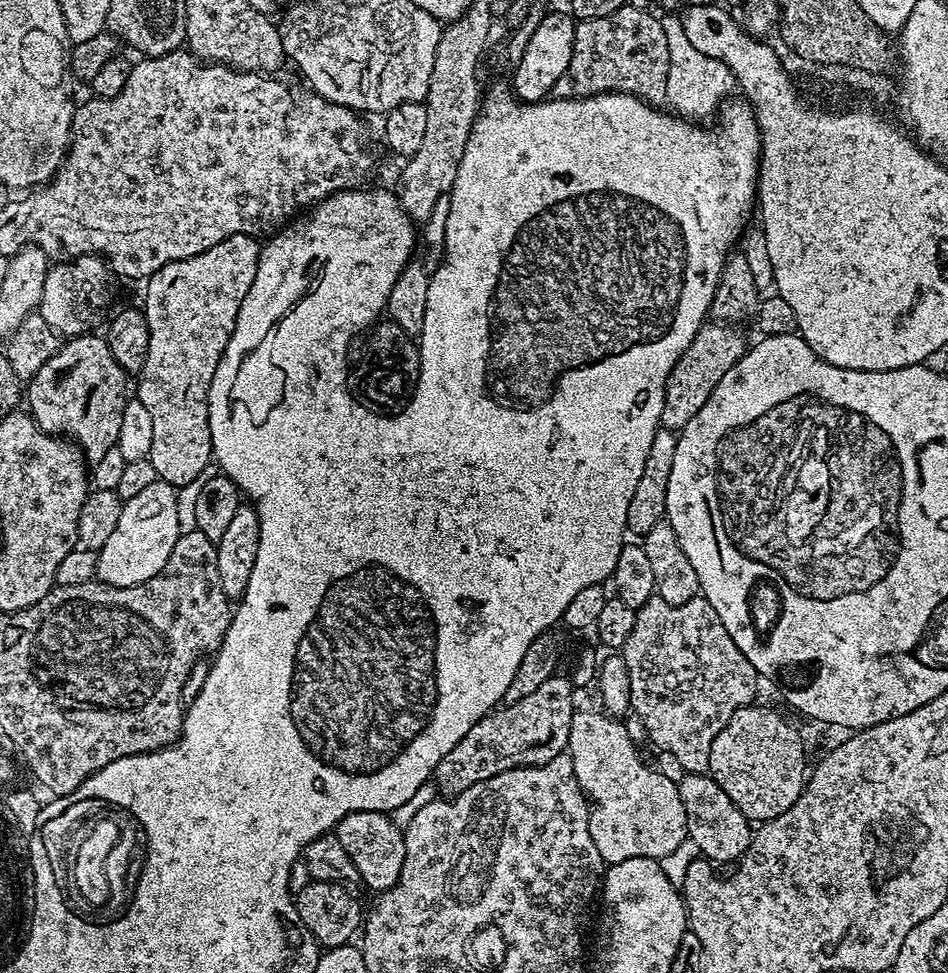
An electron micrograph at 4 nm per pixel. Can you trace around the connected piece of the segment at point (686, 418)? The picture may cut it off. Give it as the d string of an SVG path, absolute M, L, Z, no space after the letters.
M706 322L698 334L694 334L690 346L686 346L682 358L674 362L674 370L670 370L668 380L664 383L664 405L660 415L662 428L684 428L686 422L690 422L690 418L694 418L694 414L706 406L706 398L710 398L714 386L718 386L722 374L726 374L734 362L744 357L746 343L743 334L736 328L739 327L732 322Z

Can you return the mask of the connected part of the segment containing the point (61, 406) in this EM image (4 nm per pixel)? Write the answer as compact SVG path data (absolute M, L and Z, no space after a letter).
M96 335L65 339L26 384L26 408L36 425L52 436L71 440L88 462L98 461L116 446L124 403L130 398L129 373L110 354L107 339Z

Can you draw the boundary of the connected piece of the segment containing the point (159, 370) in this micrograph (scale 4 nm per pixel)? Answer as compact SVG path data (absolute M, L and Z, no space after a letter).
M234 234L230 238L210 246L210 250L202 250L202 254L194 254L190 258L182 258L178 262L170 262L166 266L162 266L162 270L158 270L147 281L146 287L148 289L144 292L142 311L150 326L150 354L146 354L146 366L142 366L142 370L138 374L140 385L137 388L135 385L134 396L135 399L142 402L142 406L146 406L146 411L150 413L150 423L154 425L154 438L150 441L150 454L147 460L154 466L157 477L165 480L177 490L185 488L187 484L197 483L209 471L209 469L207 470L208 463L210 465L213 463L210 422L208 421L208 391L210 390L210 382L214 378L214 370L218 370L218 362L226 350L226 342L230 342L230 334L234 334L234 326L238 318L238 310L242 306L242 298L246 298L246 294L250 294L250 286L254 286L254 274L258 274L261 247L261 241L255 236Z

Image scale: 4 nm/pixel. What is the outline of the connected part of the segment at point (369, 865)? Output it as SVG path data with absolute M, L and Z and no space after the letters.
M351 812L336 824L334 835L338 842L342 842L346 854L350 854L350 862L354 862L363 887L373 888L373 893L379 894L396 885L398 874L402 874L402 862L406 862L406 842L403 831L394 826L391 815L383 812Z

